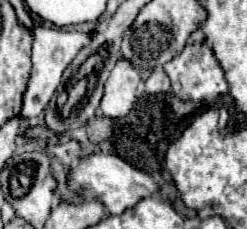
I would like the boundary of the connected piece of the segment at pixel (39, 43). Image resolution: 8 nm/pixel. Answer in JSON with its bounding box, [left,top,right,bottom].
[21,25,93,117]

